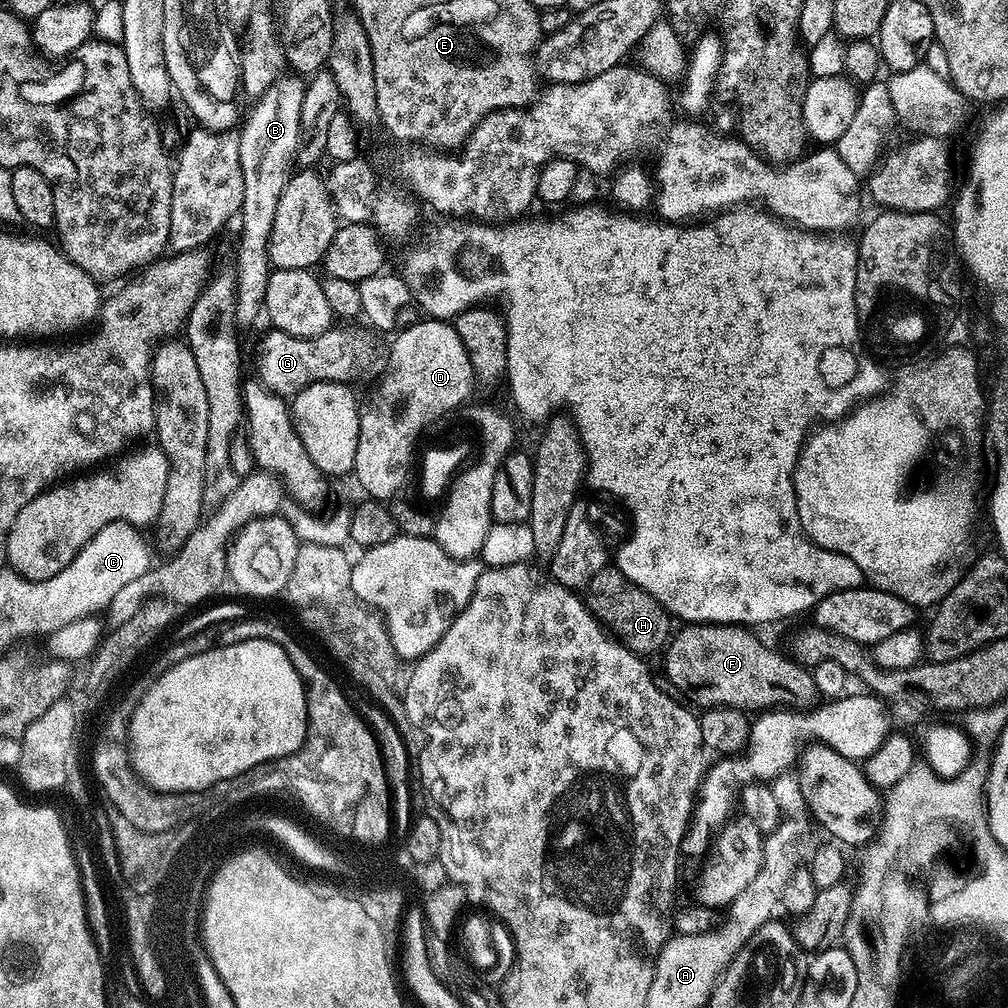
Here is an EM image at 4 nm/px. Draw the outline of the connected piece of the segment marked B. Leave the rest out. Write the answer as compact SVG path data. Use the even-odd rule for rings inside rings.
M281 75L268 88L259 93L260 101L252 108L252 113L245 115L239 129L240 161L242 162L242 206L238 213L240 220L240 245L236 248L236 322L237 325L252 324L256 315L261 315L266 298L266 282L270 271L268 259L268 243L274 226L274 214L278 210L278 202L282 198L282 190L286 190L286 182L290 182L292 173L298 164L300 151L300 115L302 114L302 98L306 87L299 75Z

